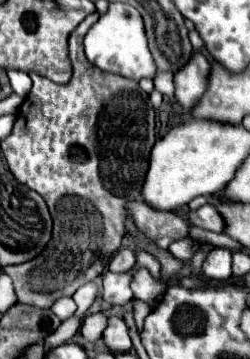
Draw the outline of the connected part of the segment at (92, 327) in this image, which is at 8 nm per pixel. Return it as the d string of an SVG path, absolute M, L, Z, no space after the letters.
M96 312L96 314L88 314L88 316L84 318L84 324L80 326L80 334L82 334L86 340L96 342L96 340L102 336L104 328L106 328L106 314Z

